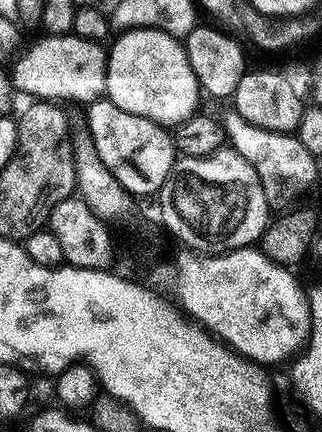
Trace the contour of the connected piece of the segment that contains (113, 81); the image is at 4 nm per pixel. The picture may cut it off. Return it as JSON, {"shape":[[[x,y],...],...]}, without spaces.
{"shape":[[[157,27],[130,28],[119,36],[107,48],[108,100],[115,102],[119,110],[127,110],[127,114],[139,114],[139,118],[166,126],[179,125],[194,116],[198,111],[197,99],[202,99],[203,93],[197,87],[191,62],[187,62],[184,43]]]}

